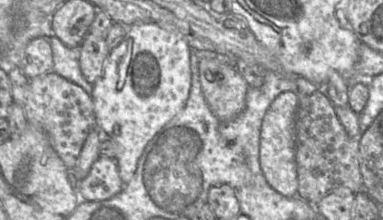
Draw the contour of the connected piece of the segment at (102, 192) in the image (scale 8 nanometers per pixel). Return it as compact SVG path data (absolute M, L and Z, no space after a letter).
M101 155L81 181L77 181L70 170L69 173L72 186L84 201L97 202L111 199L125 186L116 160Z

